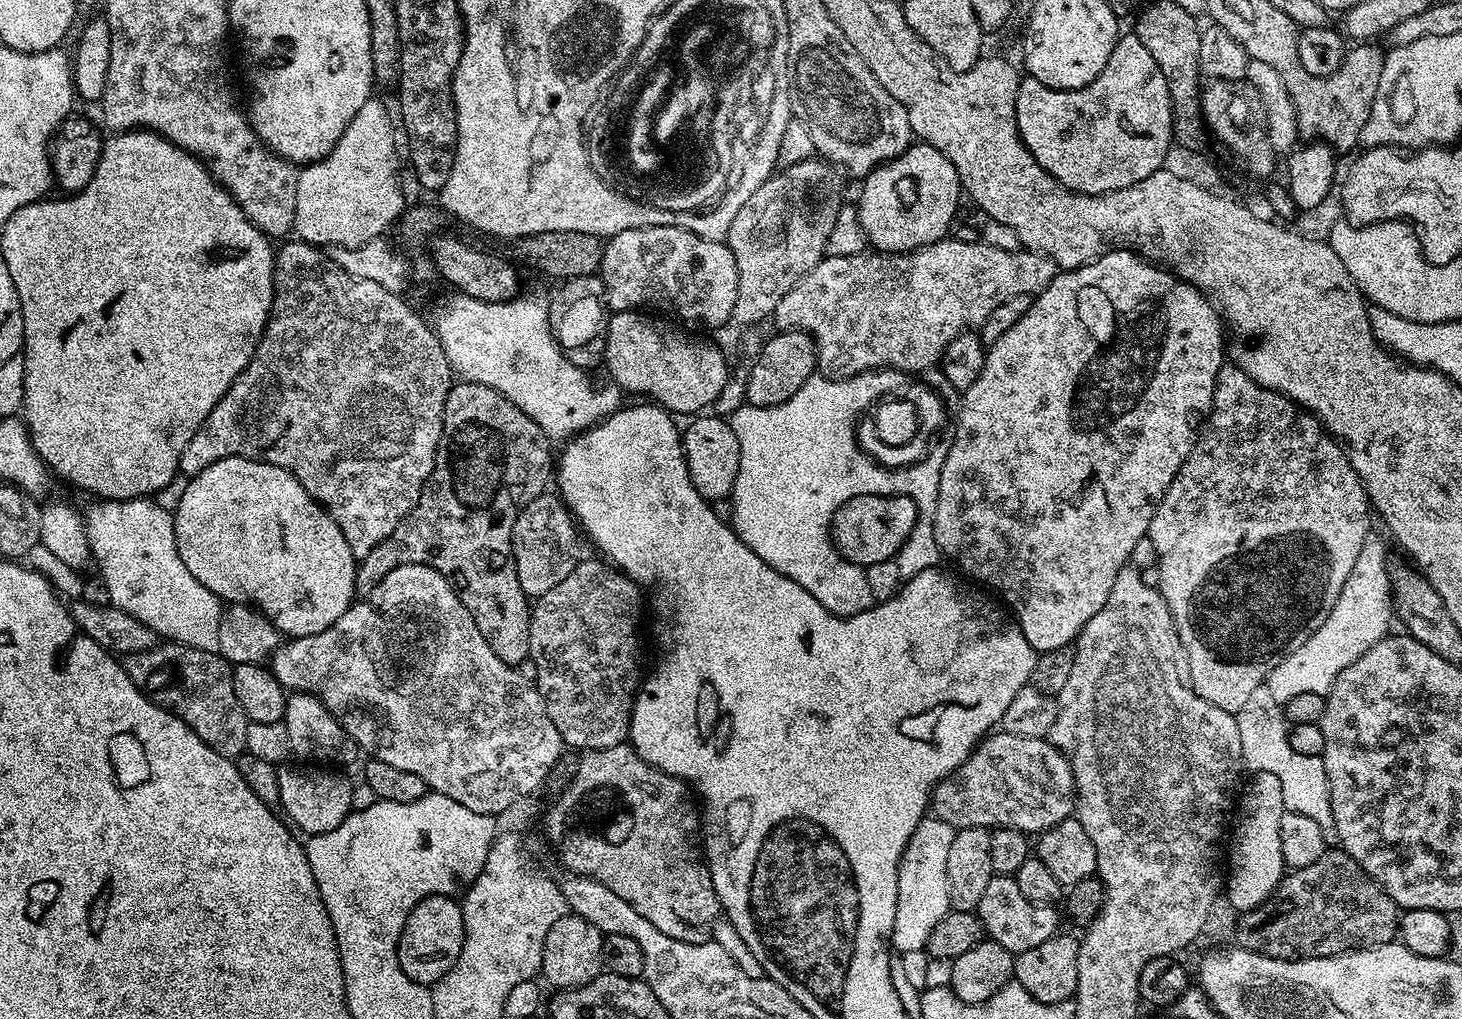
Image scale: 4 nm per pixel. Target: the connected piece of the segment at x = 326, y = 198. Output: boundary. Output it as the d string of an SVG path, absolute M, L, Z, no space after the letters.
M373 98L366 102L366 106L362 106L362 110L358 110L358 114L354 114L350 126L346 126L342 138L338 138L330 154L300 168L298 207L294 209L294 232L299 239L305 244L333 244L351 248L383 237L384 231L399 221L406 203L400 193L400 156L396 153L396 132L398 136L393 113L391 116L387 106L379 98Z

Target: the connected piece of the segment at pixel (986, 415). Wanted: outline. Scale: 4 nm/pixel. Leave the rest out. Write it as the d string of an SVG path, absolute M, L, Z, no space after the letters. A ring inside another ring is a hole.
M1132 250L1105 252L1103 256L1099 256L1097 260L1088 261L1081 268L1057 271L1055 278L1050 282L1050 286L1046 286L1046 290L1035 293L1030 310L1026 310L1026 314L1022 314L1022 318L1018 318L1018 323L1015 326L1010 326L1010 330L1006 330L1006 334L1002 334L1002 338L998 338L998 342L994 342L985 351L984 365L978 374L978 378L974 378L974 382L969 388L963 389L961 396L964 397L961 398L960 409L956 412L956 433L950 436L948 453L942 462L942 474L938 482L938 502L936 503L936 513L934 514L934 538L938 542L941 553L947 559L949 556L961 568L959 571L965 577L973 576L973 578L968 578L971 578L973 581L981 580L982 583L989 584L993 588L991 591L1010 609L1011 615L1016 623L1020 625L1026 642L1030 642L1030 646L1037 654L1069 647L1076 637L1079 636L1080 631L1084 629L1086 622L1090 622L1090 618L1094 618L1094 614L1098 614L1098 610L1102 610L1102 606L1106 606L1106 598L1110 598L1110 590L1114 587L1114 578L1118 578L1118 570L1126 567L1129 561L1131 561L1128 559L1131 558L1132 551L1139 546L1140 539L1143 541L1147 537L1148 527L1154 518L1157 506L1160 505L1161 498L1166 494L1170 482L1174 482L1174 478L1178 474L1178 470L1186 462L1186 458L1192 453L1192 447L1196 445L1198 435L1196 415L1199 412L1201 414L1207 413L1211 409L1212 399L1216 393L1216 379L1225 363L1226 325L1216 305L1196 285L1189 284L1187 280L1180 279L1175 272L1163 266L1153 264L1151 260L1145 260L1143 255L1137 254Z

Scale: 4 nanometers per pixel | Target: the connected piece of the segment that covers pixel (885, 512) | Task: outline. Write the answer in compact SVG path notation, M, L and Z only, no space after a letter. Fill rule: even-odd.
M862 494L850 498L832 519L832 545L852 564L869 568L874 562L894 560L916 525L916 507L905 496Z

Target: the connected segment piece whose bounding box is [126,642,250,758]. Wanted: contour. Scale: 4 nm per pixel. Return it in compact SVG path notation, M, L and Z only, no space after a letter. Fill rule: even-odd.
M157 643L155 648L135 652L127 657L128 675L148 699L174 713L206 746L229 758L243 756L246 751L248 715L234 695L233 665L219 652L207 652L185 644Z

